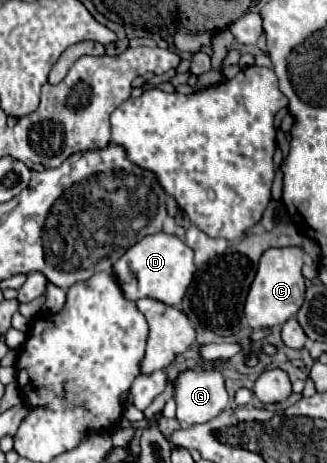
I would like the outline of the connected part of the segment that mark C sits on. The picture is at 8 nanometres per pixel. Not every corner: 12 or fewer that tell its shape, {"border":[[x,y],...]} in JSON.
{"border":[[271,247],[247,293],[251,329],[295,317],[305,298],[299,247]]}

